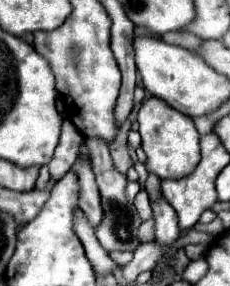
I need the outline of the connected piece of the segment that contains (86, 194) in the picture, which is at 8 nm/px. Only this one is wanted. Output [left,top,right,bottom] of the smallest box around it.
[71,160,103,228]

